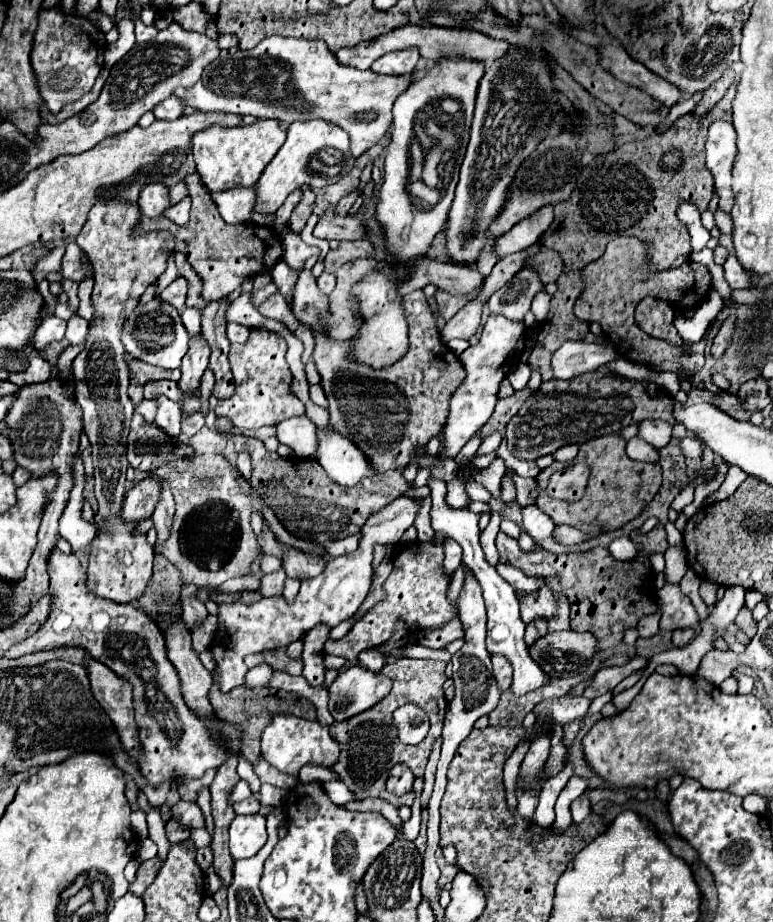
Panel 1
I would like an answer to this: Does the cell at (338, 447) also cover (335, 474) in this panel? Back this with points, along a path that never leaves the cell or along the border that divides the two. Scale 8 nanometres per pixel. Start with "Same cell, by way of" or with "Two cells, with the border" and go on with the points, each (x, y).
Same cell, by way of (338, 461)

